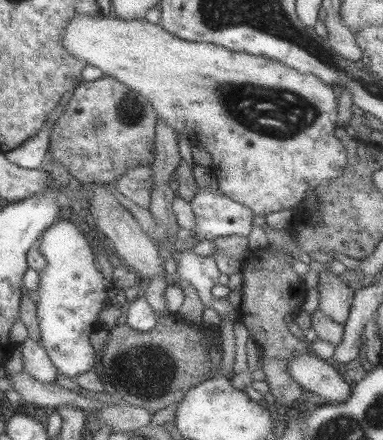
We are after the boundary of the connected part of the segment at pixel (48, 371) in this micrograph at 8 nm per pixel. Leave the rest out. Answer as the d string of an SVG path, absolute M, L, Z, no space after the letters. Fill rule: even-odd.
M26 337L24 342L19 345L21 347L23 371L37 381L44 383L54 382L57 369L52 365L42 345L32 341L30 337Z

